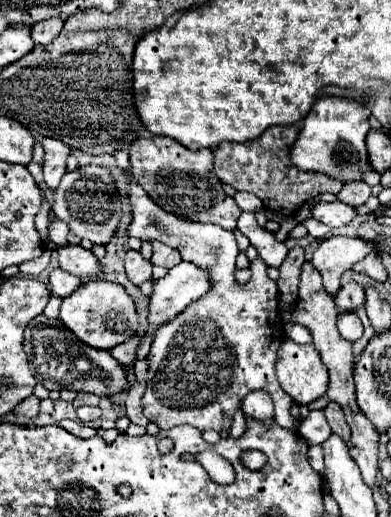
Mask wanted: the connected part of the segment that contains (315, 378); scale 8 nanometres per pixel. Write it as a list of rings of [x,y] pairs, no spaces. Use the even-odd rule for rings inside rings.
[[[285,340],[277,356],[277,380],[299,404],[311,404],[327,392],[329,376],[313,344]]]

